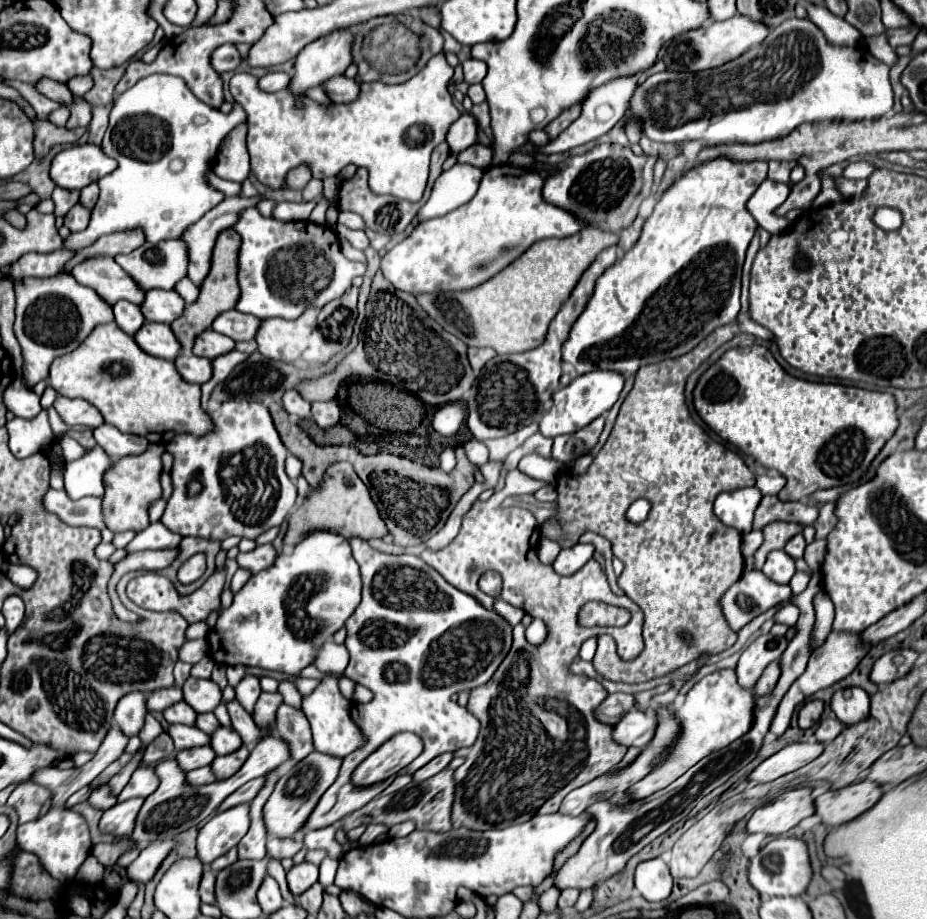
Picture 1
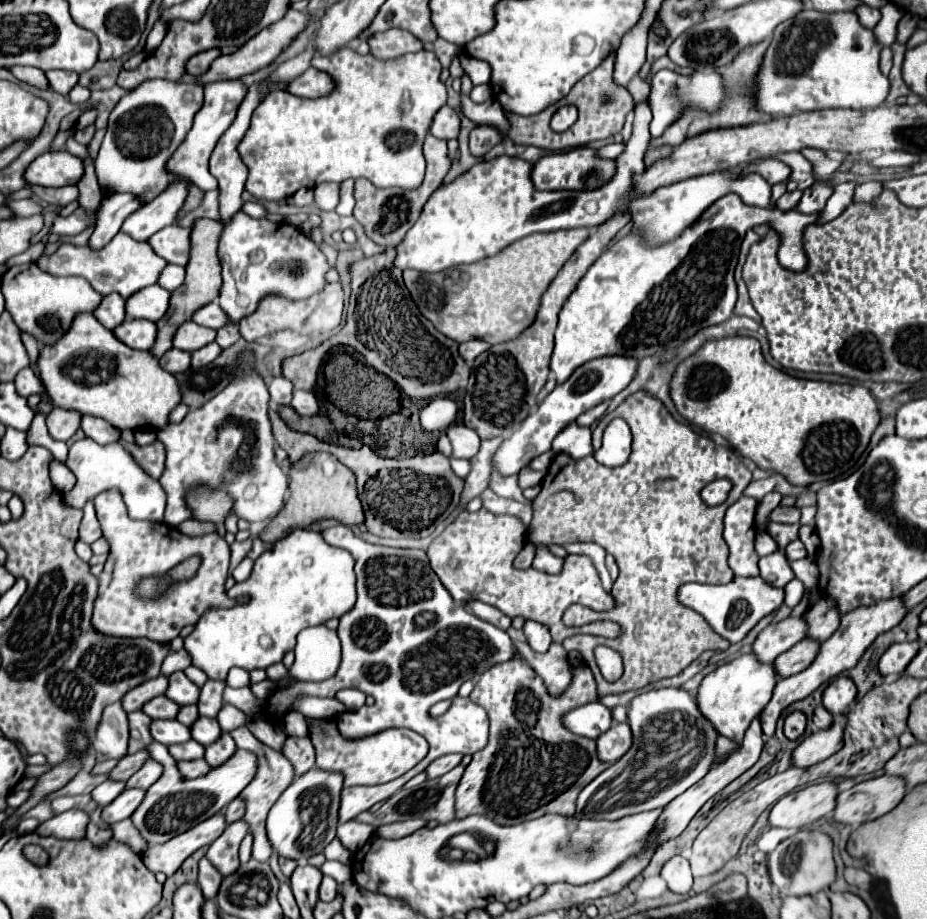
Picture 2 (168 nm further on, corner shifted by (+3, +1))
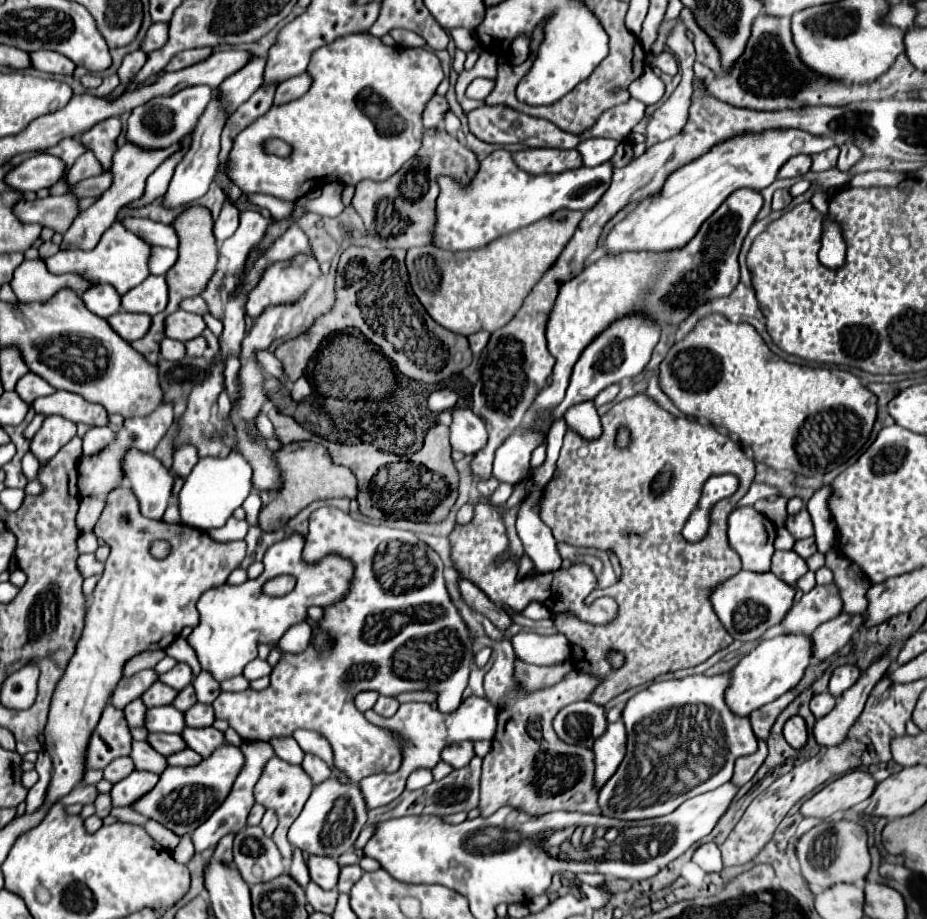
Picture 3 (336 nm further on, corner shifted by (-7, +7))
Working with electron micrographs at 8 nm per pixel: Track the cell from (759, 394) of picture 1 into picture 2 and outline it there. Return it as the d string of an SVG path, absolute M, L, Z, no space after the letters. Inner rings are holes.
M749 336L711 340L697 354L683 360L677 366L677 376L671 382L671 398L677 410L691 424L705 428L709 434L723 436L735 450L751 458L759 468L779 472L795 486L837 480L843 476L843 462L845 478L853 474L853 468L857 466L875 428L881 422L879 402L865 386L793 378L767 364L761 352L761 344Z

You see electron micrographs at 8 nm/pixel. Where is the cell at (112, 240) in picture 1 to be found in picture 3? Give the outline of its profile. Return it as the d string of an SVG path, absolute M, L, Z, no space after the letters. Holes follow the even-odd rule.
M215 88L213 90L213 96L211 96L211 102L207 104L205 112L201 114L195 130L191 132L191 146L189 150L183 154L181 162L177 164L175 168L175 174L171 178L171 184L169 184L169 190L165 194L165 206L185 206L185 204L191 204L195 200L199 200L207 190L209 190L209 184L213 182L213 176L217 172L217 154L219 154L219 136L221 136L221 130L227 122L229 114L223 106L223 100L219 96L219 90Z

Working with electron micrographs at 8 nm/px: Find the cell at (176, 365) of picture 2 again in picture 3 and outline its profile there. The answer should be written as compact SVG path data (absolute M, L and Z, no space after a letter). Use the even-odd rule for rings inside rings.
M163 338L161 340L161 358L177 362L183 356L185 356L183 342L177 342L177 340L171 340L171 338Z

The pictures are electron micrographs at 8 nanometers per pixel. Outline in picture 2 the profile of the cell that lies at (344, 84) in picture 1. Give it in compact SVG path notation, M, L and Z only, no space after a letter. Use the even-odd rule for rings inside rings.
M307 68L301 76L297 76L293 82L291 82L291 92L297 94L297 96L305 96L305 98L321 98L321 96L327 96L335 90L335 80L327 74L327 72L321 72L317 68Z

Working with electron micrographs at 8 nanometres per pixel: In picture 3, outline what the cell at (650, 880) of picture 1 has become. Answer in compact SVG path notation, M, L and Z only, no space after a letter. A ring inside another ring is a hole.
M703 844L697 848L693 862L699 864L703 870L707 872L721 872L723 870L723 862L721 862L721 850L717 844Z

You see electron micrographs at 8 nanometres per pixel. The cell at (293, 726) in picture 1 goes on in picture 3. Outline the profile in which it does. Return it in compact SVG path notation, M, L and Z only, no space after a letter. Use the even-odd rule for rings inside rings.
M305 754L305 760L303 760L301 766L311 776L313 784L321 784L321 782L325 782L331 776L331 770L325 766L325 762L321 762L319 758L313 758L311 754Z

